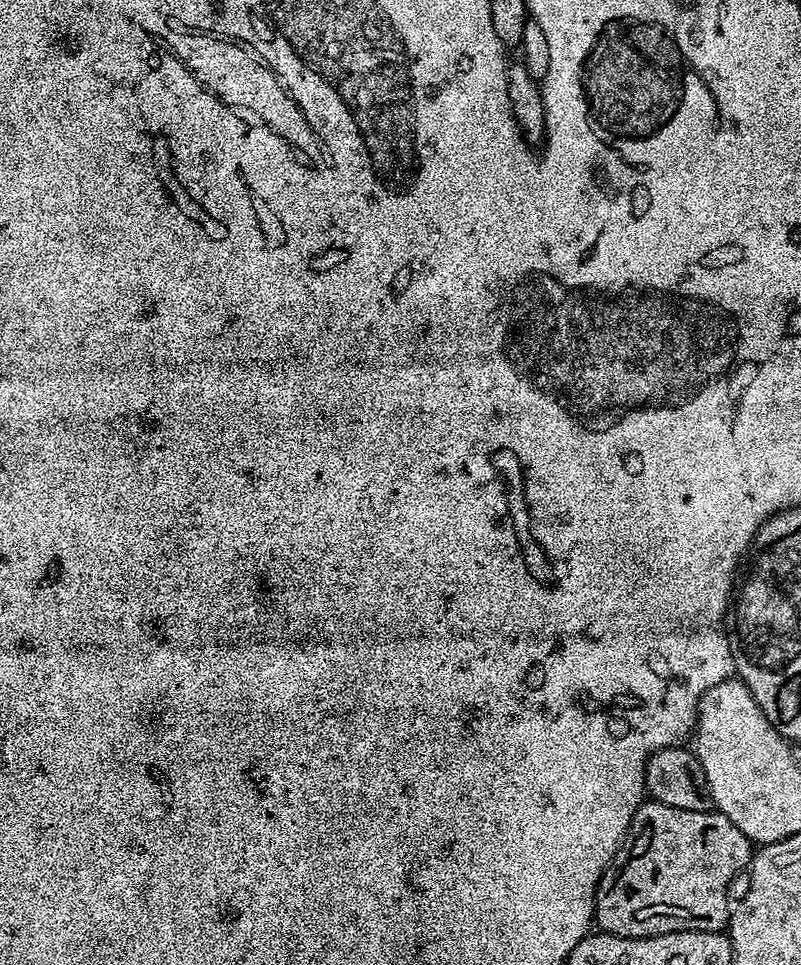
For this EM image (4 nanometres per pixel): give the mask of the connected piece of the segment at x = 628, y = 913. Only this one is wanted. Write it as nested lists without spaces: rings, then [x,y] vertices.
[[[645,799],[632,816],[628,832],[620,842],[620,848],[612,855],[612,863],[604,870],[604,876],[596,885],[596,915],[594,924],[599,931],[610,932],[614,936],[661,936],[671,932],[724,932],[730,923],[730,903],[728,904],[728,887],[732,879],[743,873],[752,863],[754,844],[748,840],[742,830],[738,830],[734,822],[726,814],[717,810],[695,812],[694,810],[678,810],[674,806],[666,806],[661,800]]]

